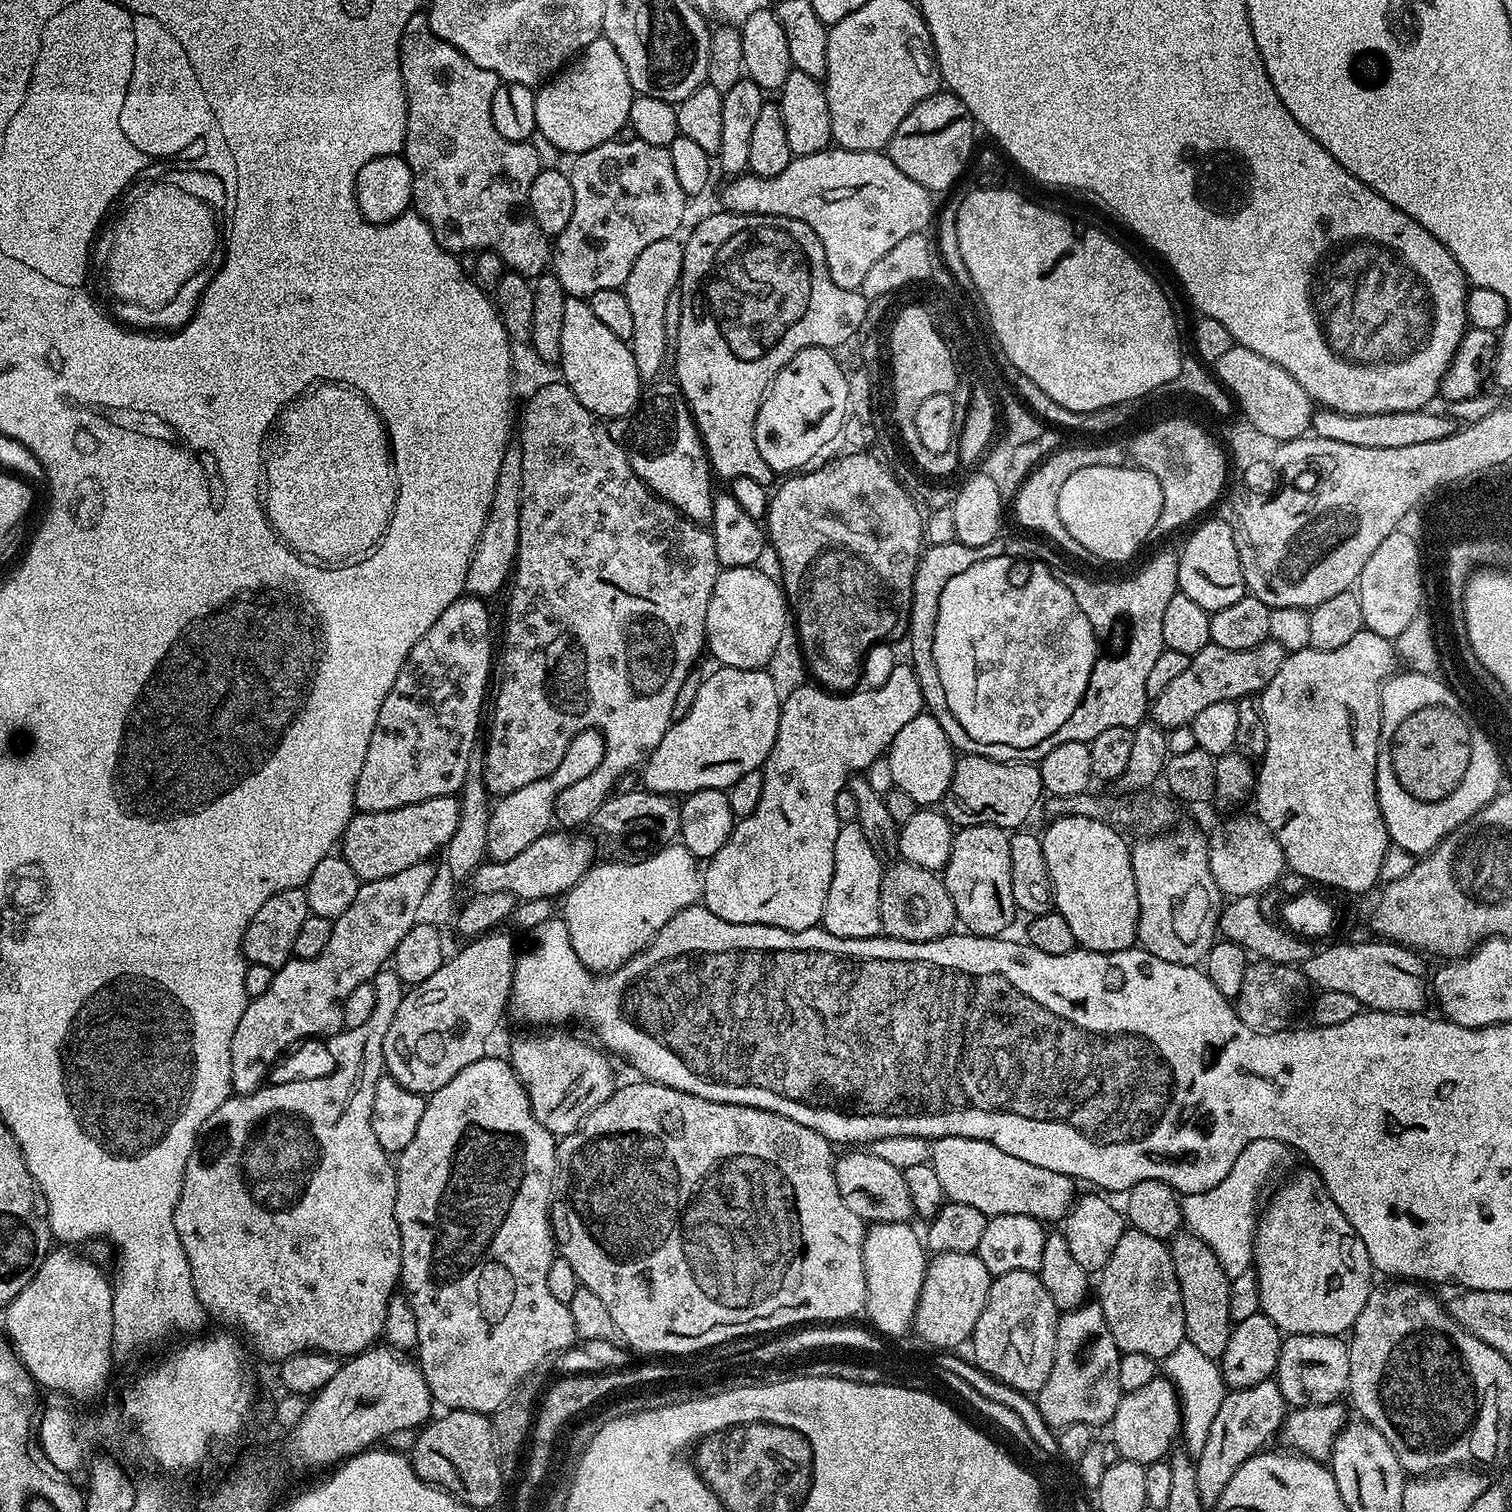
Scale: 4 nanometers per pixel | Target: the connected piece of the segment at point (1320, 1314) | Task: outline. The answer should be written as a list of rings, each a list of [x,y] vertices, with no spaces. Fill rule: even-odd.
[[[1310,1166],[1303,1167],[1298,1169],[1277,1190],[1276,1197],[1268,1205],[1266,1205],[1267,1203],[1263,1205],[1262,1211],[1259,1213],[1256,1221],[1256,1237],[1252,1243],[1252,1258],[1254,1261],[1254,1271],[1258,1278],[1260,1311],[1270,1317],[1281,1333],[1284,1334],[1291,1334],[1293,1336],[1310,1334],[1311,1336],[1343,1337],[1354,1326],[1358,1314],[1362,1314],[1362,1306],[1366,1306],[1366,1298],[1370,1294],[1370,1290],[1374,1287],[1374,1279],[1372,1280],[1374,1269],[1370,1258],[1366,1254],[1366,1246],[1362,1246],[1362,1238],[1358,1238],[1354,1226],[1350,1226],[1350,1222],[1346,1222],[1346,1214],[1342,1214],[1342,1210],[1338,1210],[1338,1202],[1334,1202],[1334,1198],[1330,1198],[1330,1190],[1326,1190],[1322,1178]]]

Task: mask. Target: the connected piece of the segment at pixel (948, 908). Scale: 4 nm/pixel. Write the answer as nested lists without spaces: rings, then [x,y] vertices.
[[[892,862],[884,868],[882,878],[882,932],[894,940],[906,942],[930,942],[942,936],[953,935],[957,927],[954,902],[946,890],[943,879],[937,873],[917,864]]]

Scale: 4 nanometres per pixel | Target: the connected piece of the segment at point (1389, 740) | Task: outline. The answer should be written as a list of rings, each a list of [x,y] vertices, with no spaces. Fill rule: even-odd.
[[[1400,670],[1388,677],[1380,685],[1380,745],[1376,755],[1376,793],[1378,806],[1382,810],[1382,818],[1386,822],[1388,839],[1395,847],[1411,852],[1419,858],[1433,852],[1440,843],[1450,835],[1458,826],[1462,826],[1476,812],[1481,812],[1489,802],[1501,791],[1500,766],[1502,767],[1501,753],[1494,743],[1493,737],[1487,731],[1480,729],[1480,724],[1471,716],[1466,705],[1451,693],[1439,675],[1426,672]]]

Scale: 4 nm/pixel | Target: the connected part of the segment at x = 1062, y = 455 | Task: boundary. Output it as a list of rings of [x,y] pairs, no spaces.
[[[1070,446],[1061,447],[1059,450],[1047,456],[1029,476],[1020,483],[1020,488],[1011,501],[1010,508],[1016,511],[1016,520],[1024,528],[1029,528],[1032,532],[1041,532],[1048,540],[1053,540],[1064,552],[1069,552],[1072,556],[1085,555],[1084,547],[1062,526],[1062,518],[1058,518],[1058,493],[1062,491],[1062,485],[1066,483],[1066,478],[1070,474],[1075,474],[1077,470],[1082,470],[1088,466],[1088,452],[1073,452]]]

